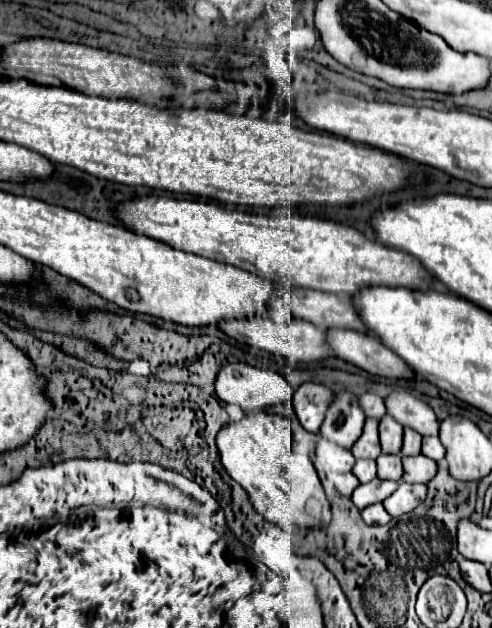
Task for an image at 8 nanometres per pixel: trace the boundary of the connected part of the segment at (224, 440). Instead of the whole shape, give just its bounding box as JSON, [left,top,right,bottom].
[217,413,331,529]

